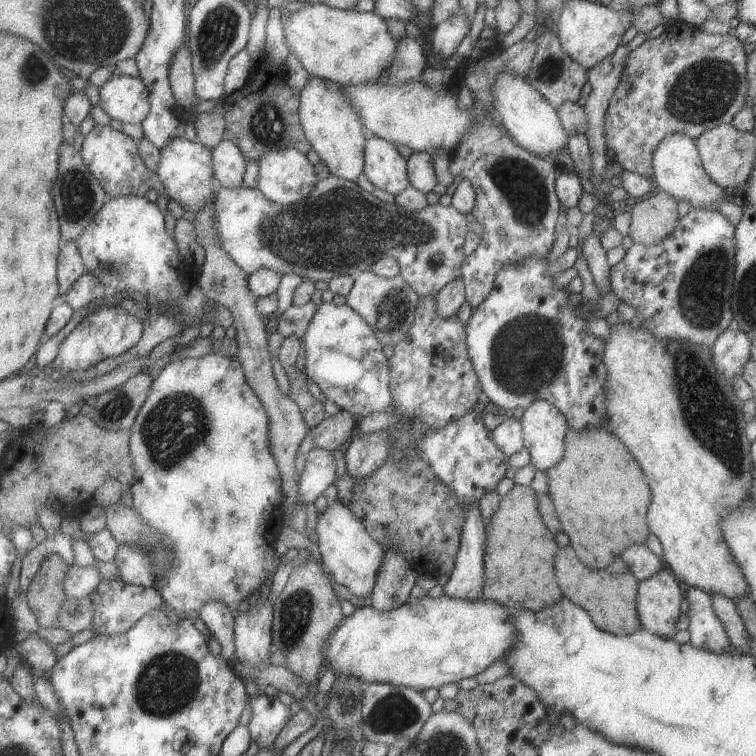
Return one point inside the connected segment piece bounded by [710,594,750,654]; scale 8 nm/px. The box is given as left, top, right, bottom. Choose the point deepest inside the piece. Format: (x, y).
(724, 608)

